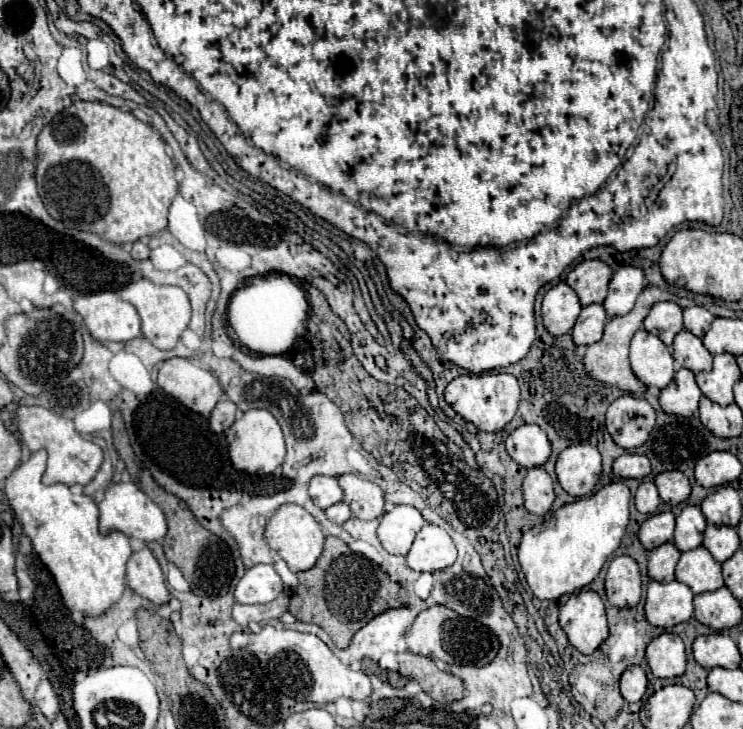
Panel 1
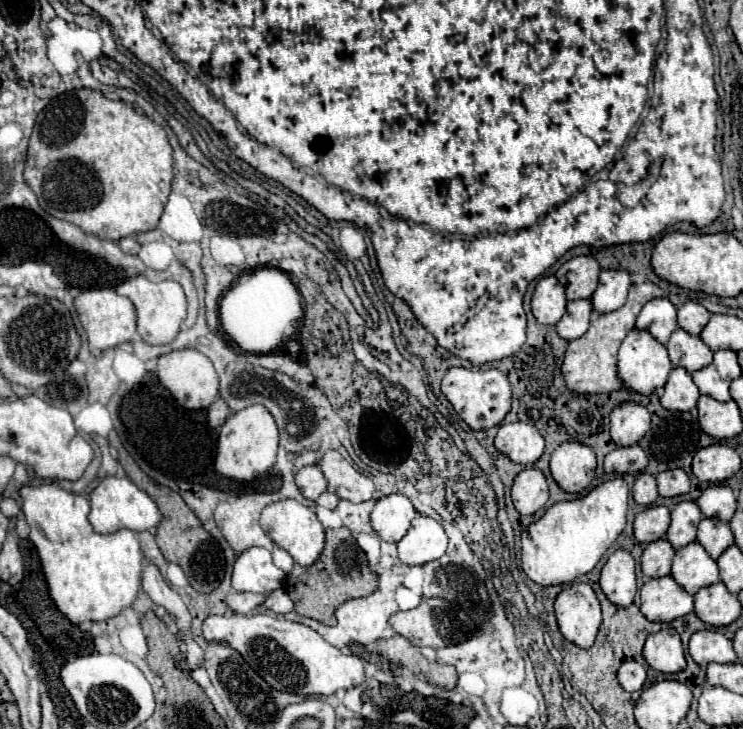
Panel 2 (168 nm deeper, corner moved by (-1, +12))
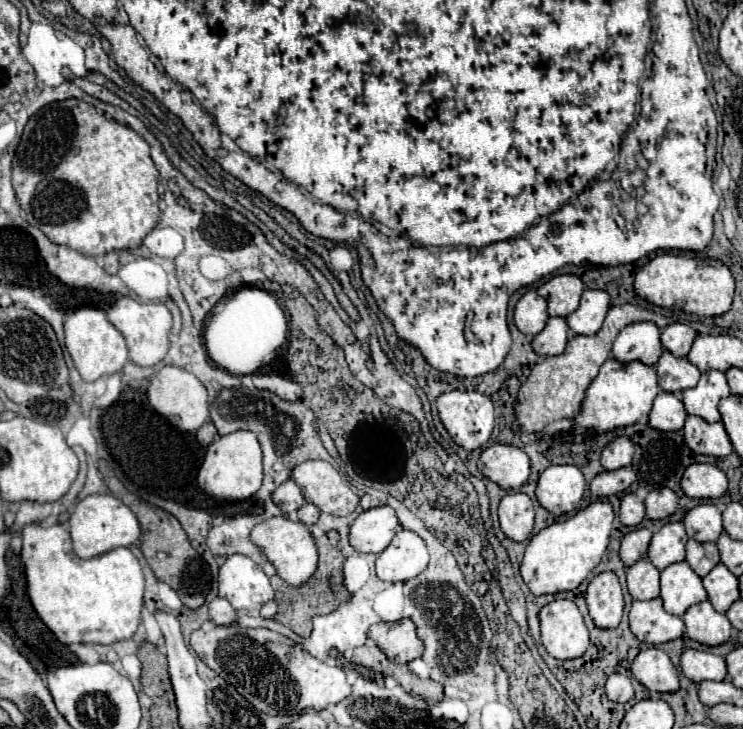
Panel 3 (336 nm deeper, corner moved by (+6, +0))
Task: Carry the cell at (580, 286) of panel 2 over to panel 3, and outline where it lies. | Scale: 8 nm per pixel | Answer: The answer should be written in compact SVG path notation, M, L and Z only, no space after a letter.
M566 274L546 280L542 286L538 286L536 292L546 300L550 316L566 318L570 312L578 308L580 296L584 292L584 284L578 276Z

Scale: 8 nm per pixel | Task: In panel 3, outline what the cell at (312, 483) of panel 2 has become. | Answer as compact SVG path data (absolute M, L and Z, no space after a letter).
M286 480L284 484L280 484L274 492L272 492L272 500L274 504L282 510L282 512L294 512L298 510L304 500L302 500L302 492L298 492L298 486L292 480Z

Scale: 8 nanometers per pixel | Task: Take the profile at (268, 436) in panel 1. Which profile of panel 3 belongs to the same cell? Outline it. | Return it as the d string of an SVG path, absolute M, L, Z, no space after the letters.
M238 430L214 440L204 456L196 478L198 486L218 500L246 500L262 484L262 450L254 432Z

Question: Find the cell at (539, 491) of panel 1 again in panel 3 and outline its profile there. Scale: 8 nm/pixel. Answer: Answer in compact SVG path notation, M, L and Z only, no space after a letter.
M522 492L508 494L498 506L498 518L502 532L514 540L524 542L530 538L534 528L534 508L532 500Z

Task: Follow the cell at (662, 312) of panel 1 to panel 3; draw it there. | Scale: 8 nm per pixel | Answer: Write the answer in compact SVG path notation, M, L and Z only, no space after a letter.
M634 322L626 326L612 344L612 358L630 364L642 362L654 366L664 352L660 342L660 328L652 322Z

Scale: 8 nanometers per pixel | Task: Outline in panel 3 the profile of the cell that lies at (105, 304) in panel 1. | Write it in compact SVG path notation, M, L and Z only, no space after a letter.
M80 308L72 312L68 322L64 324L64 334L66 334L66 348L74 360L74 366L78 368L82 380L86 382L94 382L100 376L116 374L128 362L126 340L122 340L122 334L106 320L104 310Z

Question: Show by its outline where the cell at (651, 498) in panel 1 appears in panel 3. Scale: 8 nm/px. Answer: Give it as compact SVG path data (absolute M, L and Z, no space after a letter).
M626 494L622 498L618 518L624 526L638 526L644 520L644 502L636 494Z

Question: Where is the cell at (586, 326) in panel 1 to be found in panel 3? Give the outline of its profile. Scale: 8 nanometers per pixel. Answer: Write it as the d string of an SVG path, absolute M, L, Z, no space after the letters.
M550 318L540 334L532 338L532 350L542 356L558 356L564 352L570 330L564 318Z

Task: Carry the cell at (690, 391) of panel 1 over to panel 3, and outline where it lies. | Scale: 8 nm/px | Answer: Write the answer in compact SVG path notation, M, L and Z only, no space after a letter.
M660 392L650 410L648 426L654 430L662 430L662 432L676 432L684 426L686 416L688 414L684 410L684 404L676 394Z

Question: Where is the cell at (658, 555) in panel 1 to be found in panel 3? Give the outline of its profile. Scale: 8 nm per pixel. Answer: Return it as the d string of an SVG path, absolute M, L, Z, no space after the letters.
M642 558L638 560L634 566L630 566L626 570L626 584L628 584L628 592L634 600L650 600L650 598L658 598L660 594L660 572L658 568Z

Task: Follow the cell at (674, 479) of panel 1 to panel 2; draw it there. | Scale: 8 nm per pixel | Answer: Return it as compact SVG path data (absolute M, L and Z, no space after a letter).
M681 468L665 470L657 474L657 486L659 486L659 494L665 498L681 496L689 492L689 476Z

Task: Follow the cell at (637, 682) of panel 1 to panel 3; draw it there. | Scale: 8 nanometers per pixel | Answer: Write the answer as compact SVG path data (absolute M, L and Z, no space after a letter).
M612 674L608 676L606 680L606 696L612 700L612 702L628 702L634 698L634 688L632 688L632 682L628 676L624 674Z

